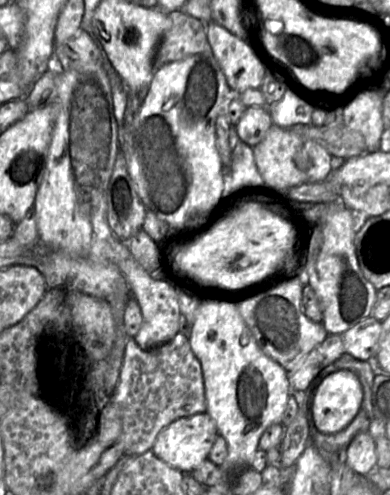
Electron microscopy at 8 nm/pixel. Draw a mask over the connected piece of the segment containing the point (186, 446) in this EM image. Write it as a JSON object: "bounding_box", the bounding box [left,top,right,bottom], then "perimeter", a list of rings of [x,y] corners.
{"bounding_box":[152,412,219,473],"perimeter":[[[207,412],[175,419],[157,435],[152,452],[168,465],[182,471],[192,473],[205,459],[219,434],[217,427]]]}

